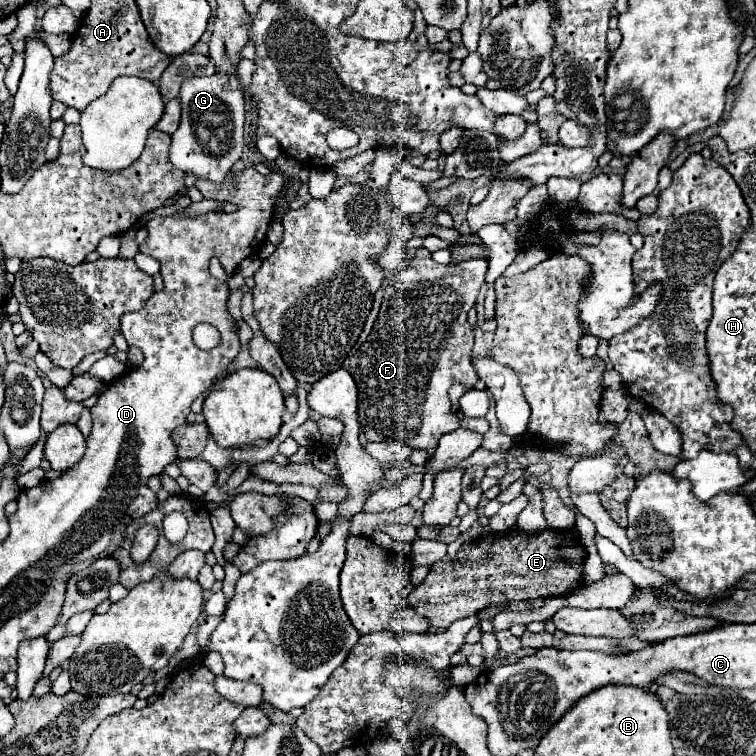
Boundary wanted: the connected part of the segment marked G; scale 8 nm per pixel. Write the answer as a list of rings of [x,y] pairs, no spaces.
[[[216,72],[208,78],[190,78],[180,90],[182,122],[172,136],[170,162],[196,178],[222,184],[228,170],[242,158],[244,148],[244,94],[234,74]]]

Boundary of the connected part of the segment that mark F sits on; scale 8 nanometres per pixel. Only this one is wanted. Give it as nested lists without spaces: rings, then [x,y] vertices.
[[[420,248],[398,278],[384,290],[374,328],[350,358],[350,374],[358,386],[358,422],[368,442],[402,440],[408,442],[412,450],[424,450],[432,456],[440,436],[460,426],[458,418],[450,412],[452,404],[448,400],[448,388],[452,384],[474,386],[478,382],[470,356],[474,332],[466,322],[466,314],[476,304],[488,268],[488,262],[483,258],[467,259],[458,264],[437,264],[426,248]]]

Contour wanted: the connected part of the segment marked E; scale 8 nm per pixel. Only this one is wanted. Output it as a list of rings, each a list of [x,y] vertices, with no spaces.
[[[512,528],[472,542],[458,552],[456,558],[446,556],[438,560],[424,582],[412,590],[408,602],[412,602],[416,612],[428,616],[434,628],[446,630],[452,622],[472,616],[492,604],[574,592],[582,586],[584,558],[584,550],[570,532],[560,536],[560,532],[546,528],[536,534],[524,534]]]

